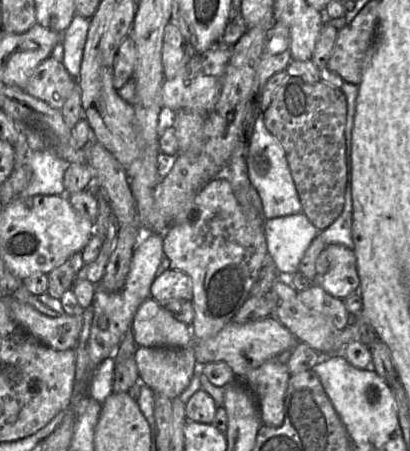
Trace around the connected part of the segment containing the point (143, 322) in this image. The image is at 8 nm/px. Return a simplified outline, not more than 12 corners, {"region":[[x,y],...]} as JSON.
{"region":[[152,297],[139,306],[137,347],[186,347],[190,326]]}

